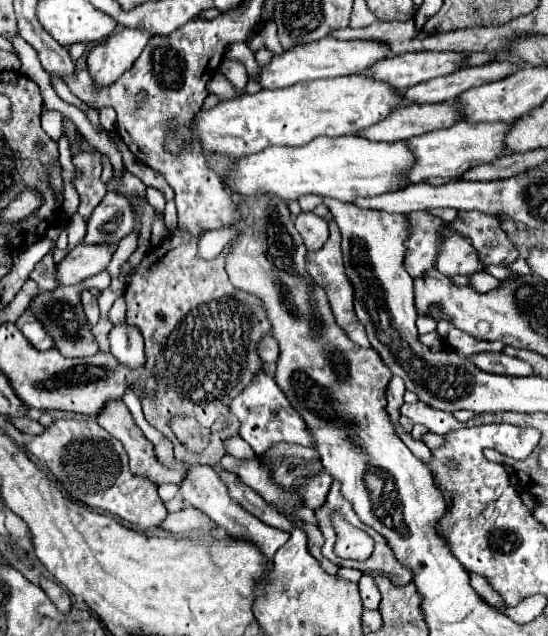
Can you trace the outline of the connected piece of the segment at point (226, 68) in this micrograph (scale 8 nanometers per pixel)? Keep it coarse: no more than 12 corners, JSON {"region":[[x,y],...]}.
{"region":[[223,60],[221,72],[237,90],[245,94],[247,72],[241,62]]}

